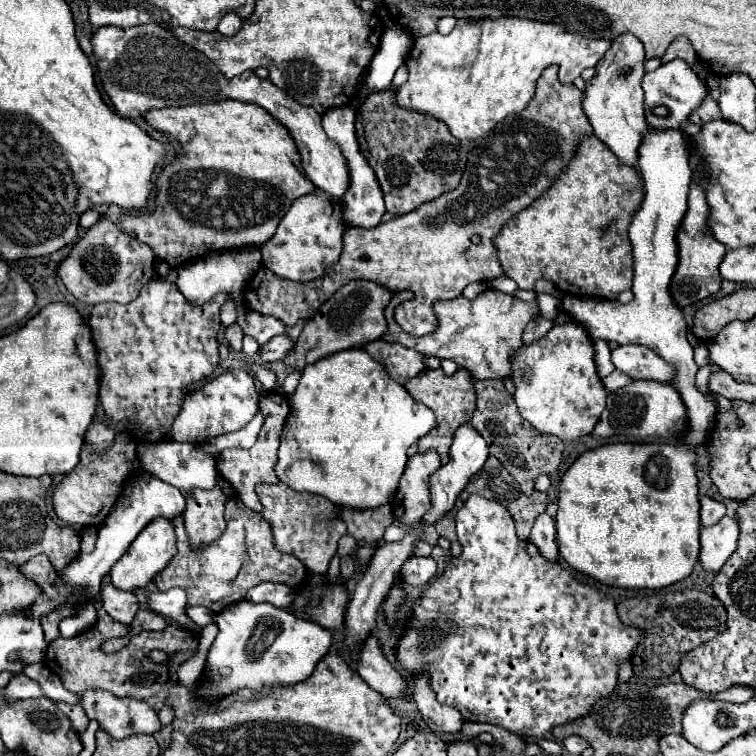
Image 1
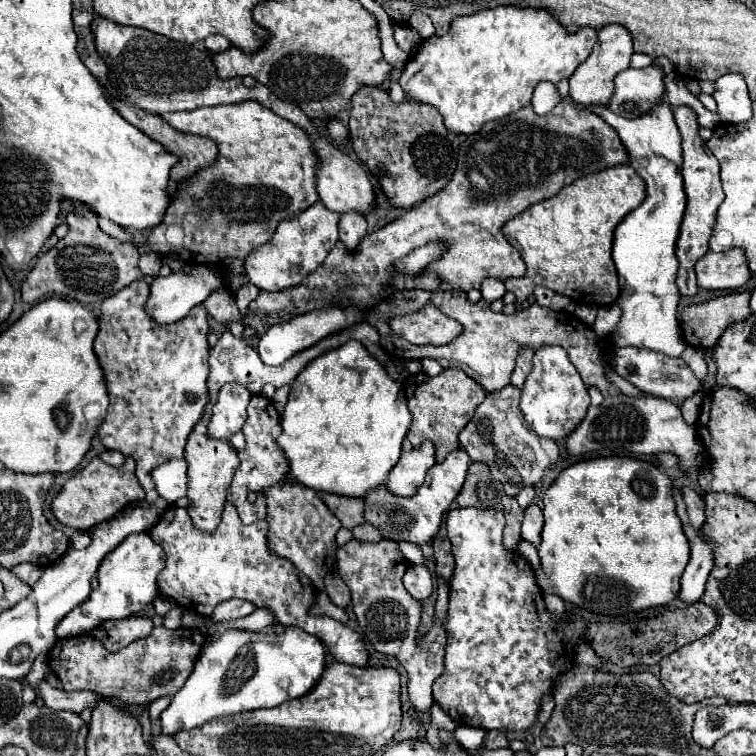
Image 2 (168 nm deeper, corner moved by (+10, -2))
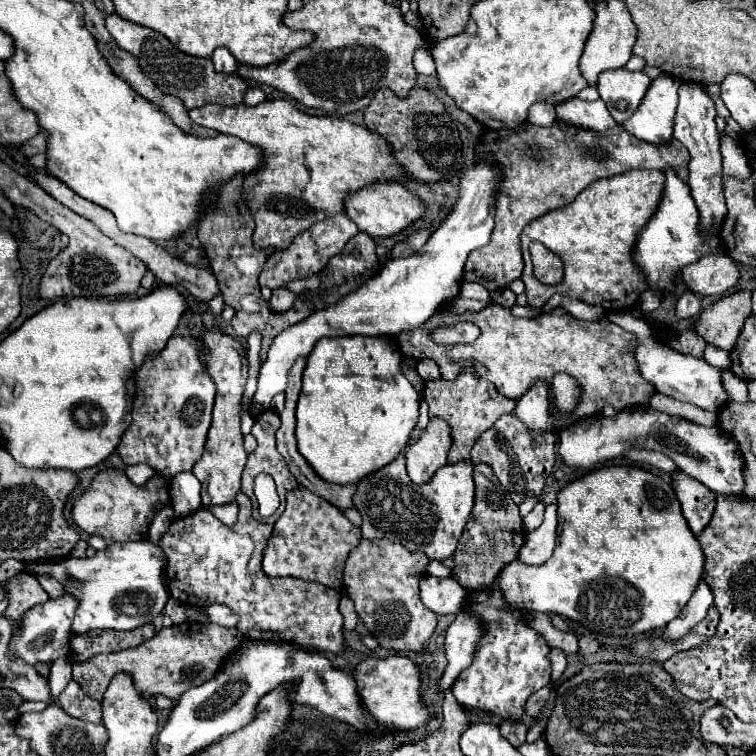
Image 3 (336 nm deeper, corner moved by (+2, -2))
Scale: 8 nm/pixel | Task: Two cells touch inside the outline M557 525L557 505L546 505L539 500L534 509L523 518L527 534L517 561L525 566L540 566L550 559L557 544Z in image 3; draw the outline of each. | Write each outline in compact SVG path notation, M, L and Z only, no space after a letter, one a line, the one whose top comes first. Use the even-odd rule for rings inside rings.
M539 500L538 503L536 503L534 509L532 509L532 511L528 513L528 515L524 516L523 526L525 532L534 532L535 529L538 529L538 527L542 525L542 522L544 521L546 507L547 505Z
M549 504L542 525L534 532L526 534L517 561L525 566L540 566L550 559L557 544L557 525L557 505Z

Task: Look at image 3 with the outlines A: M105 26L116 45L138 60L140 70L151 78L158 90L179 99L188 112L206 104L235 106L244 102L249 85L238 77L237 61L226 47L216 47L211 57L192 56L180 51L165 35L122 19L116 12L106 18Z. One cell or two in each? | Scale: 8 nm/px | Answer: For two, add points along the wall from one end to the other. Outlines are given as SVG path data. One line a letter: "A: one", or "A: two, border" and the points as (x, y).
A: two, border (211, 57), (213, 66), (219, 72), (236, 74)

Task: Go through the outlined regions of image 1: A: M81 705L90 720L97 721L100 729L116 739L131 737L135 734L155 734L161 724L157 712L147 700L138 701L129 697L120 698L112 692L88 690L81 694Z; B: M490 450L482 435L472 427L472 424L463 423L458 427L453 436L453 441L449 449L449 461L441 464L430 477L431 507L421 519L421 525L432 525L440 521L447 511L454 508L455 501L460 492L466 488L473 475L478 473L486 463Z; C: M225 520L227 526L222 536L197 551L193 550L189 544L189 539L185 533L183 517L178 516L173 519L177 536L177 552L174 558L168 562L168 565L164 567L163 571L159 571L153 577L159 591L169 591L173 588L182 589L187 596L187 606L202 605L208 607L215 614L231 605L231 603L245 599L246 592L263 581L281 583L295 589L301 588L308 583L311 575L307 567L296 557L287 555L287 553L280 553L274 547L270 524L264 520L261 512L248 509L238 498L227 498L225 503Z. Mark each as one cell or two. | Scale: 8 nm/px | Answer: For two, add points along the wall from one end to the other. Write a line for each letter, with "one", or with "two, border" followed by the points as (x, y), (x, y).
A: one
B: one
C: one

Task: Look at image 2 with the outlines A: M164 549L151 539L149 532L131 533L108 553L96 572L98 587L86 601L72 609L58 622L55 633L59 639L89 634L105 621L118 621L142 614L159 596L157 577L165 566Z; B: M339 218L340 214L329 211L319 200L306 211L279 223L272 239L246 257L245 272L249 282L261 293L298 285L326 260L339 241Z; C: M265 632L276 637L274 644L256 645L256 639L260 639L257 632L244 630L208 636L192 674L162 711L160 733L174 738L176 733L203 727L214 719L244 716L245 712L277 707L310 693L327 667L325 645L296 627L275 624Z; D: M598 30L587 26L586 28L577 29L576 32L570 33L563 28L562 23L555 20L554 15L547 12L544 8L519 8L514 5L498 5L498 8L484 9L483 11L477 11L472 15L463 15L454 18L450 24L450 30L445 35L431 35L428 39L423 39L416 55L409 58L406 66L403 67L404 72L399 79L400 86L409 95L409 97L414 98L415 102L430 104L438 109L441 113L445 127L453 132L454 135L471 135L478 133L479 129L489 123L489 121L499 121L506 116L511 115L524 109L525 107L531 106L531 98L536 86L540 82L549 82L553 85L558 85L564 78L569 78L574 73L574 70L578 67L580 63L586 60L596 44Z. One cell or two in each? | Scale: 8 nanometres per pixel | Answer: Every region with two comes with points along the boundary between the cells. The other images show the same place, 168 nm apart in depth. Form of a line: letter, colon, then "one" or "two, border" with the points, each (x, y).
A: one
B: one
C: one
D: one

